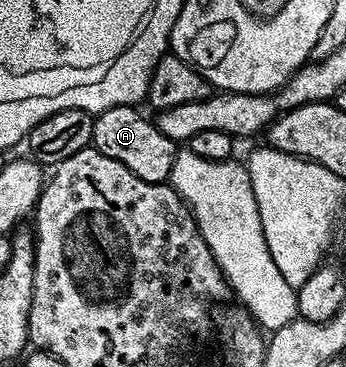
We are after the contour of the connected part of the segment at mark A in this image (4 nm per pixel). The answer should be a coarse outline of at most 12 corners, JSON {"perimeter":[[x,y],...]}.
{"perimeter":[[138,107],[95,116],[91,144],[154,184],[171,178],[177,142]]}

